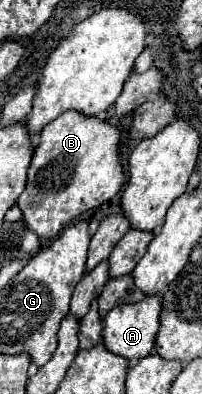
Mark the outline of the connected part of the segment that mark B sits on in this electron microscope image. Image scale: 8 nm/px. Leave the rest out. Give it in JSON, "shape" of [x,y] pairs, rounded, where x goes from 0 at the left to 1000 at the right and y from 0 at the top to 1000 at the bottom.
{"shape":[[[327,282],[248,307],[168,373],[139,464],[89,505],[119,571],[198,607],[277,607],[416,536],[545,510],[624,459],[584,363],[594,327],[485,297],[406,297],[386,282]]]}

